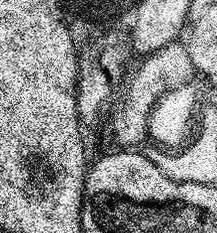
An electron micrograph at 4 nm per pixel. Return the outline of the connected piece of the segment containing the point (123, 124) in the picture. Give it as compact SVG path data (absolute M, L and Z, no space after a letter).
M176 41L165 45L161 49L144 54L143 59L127 75L127 84L119 95L119 108L111 115L111 135L116 139L118 146L123 149L135 149L139 143L148 142L148 123L150 113L156 101L167 90L177 89L191 81L196 74L193 61L189 61L187 44Z

